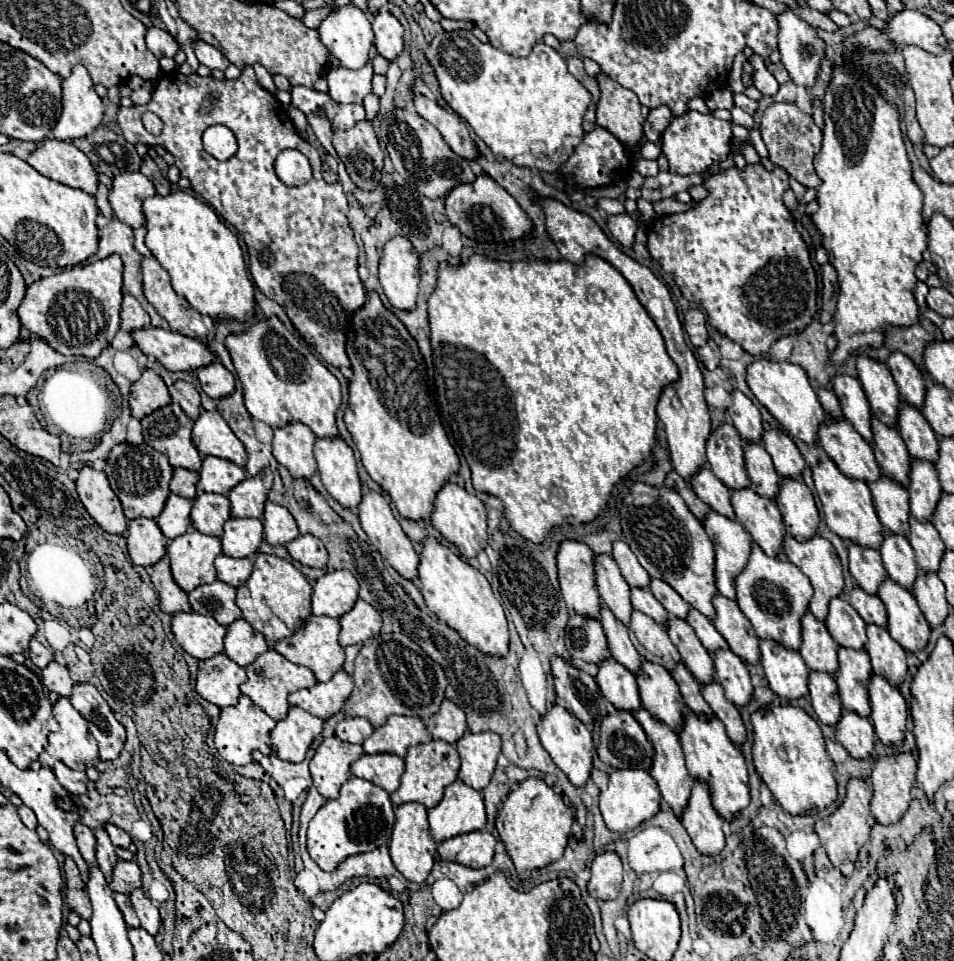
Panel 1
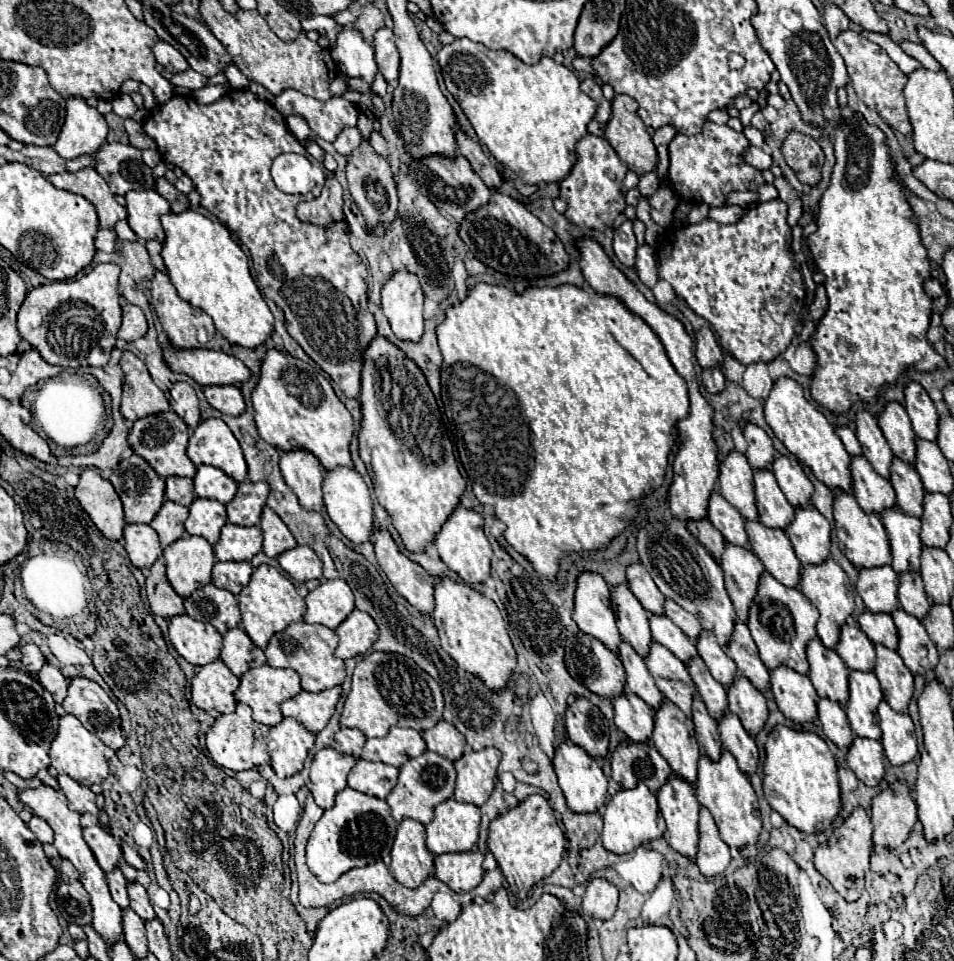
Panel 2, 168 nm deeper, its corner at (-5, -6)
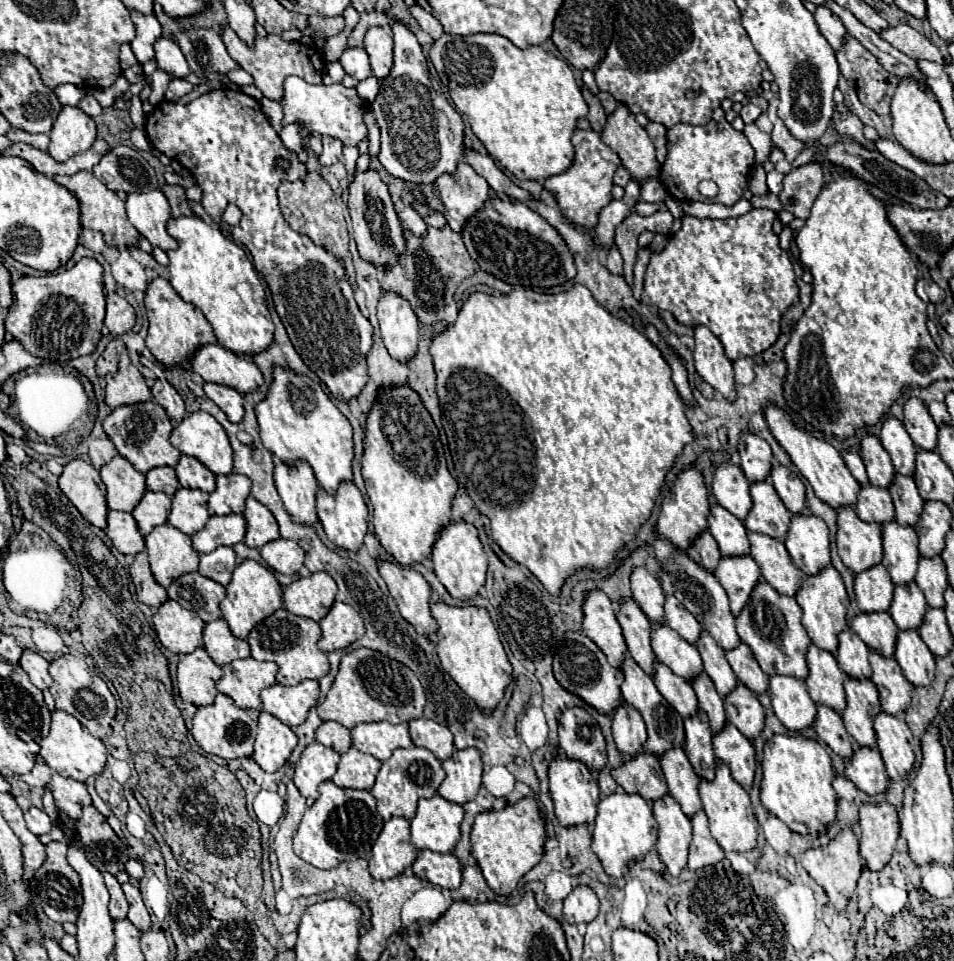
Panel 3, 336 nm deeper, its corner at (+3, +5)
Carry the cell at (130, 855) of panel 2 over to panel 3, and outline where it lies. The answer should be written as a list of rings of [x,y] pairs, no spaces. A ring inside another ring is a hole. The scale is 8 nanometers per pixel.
[[[129,858],[127,864],[125,864],[125,870],[127,870],[127,874],[129,874],[131,878],[135,878],[135,880],[141,880],[141,878],[143,878],[143,864],[141,864],[141,860],[137,860],[137,858]]]

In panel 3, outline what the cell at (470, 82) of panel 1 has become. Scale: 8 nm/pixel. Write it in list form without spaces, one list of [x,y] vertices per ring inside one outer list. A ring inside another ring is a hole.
[[[443,34],[433,42],[429,56],[443,86],[449,90],[449,96],[453,94],[453,104],[457,106],[459,114],[467,116],[473,134],[515,178],[541,180],[561,174],[571,166],[571,136],[577,120],[587,114],[587,104],[575,82],[571,66],[565,60],[549,56],[541,46],[521,50],[499,34],[473,34],[467,38]]]

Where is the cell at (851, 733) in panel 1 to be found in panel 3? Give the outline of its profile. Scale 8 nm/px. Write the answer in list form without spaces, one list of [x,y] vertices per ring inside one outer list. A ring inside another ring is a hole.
[[[853,744],[853,756],[845,760],[845,776],[863,792],[879,794],[887,790],[889,776],[877,748],[857,748]]]

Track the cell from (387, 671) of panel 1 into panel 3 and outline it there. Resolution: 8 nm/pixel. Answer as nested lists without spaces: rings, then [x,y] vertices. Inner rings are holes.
[[[357,648],[341,658],[339,674],[335,676],[325,702],[319,704],[317,710],[323,720],[337,720],[347,728],[355,728],[361,722],[379,720],[391,724],[411,722],[413,718],[421,718],[425,704],[425,690],[409,666],[385,656],[383,652]]]

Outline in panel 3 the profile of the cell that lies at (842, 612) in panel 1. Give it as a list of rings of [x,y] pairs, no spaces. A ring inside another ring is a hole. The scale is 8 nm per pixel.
[[[851,630],[839,634],[839,648],[835,654],[841,670],[851,678],[869,678],[869,648]]]

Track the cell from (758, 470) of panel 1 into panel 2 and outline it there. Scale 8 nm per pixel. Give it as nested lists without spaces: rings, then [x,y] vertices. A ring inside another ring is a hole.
[[[769,469],[755,471],[755,495],[759,521],[769,529],[787,529],[793,521],[795,509],[789,507],[785,495],[781,495],[781,489]]]

